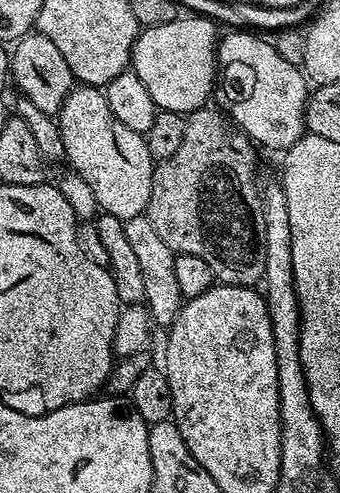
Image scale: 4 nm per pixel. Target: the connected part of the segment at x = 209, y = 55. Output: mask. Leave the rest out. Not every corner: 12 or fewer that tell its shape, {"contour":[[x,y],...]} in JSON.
{"contour":[[205,16],[145,27],[132,69],[159,110],[203,109],[219,27]]}

